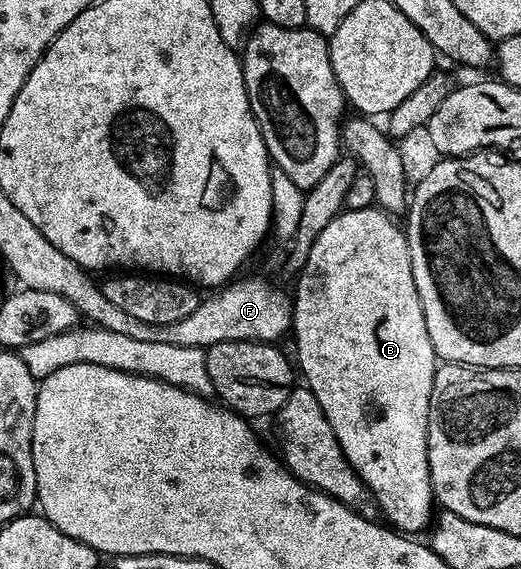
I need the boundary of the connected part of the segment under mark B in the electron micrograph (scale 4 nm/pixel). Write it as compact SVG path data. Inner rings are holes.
M378 207L369 209L347 209L342 213L338 213L333 219L333 223L329 223L329 227L325 227L325 231L321 231L321 235L317 235L317 243L313 243L313 251L309 251L309 259L305 263L303 272L298 274L295 285L295 293L293 292L293 338L295 337L295 349L299 352L299 361L297 357L297 369L305 380L306 388L313 391L313 395L317 395L317 403L321 403L321 411L325 411L325 419L329 419L329 427L333 427L333 435L337 435L337 443L341 443L341 451L345 451L345 459L353 467L353 471L357 471L357 475L362 479L363 485L367 488L368 494L373 498L378 512L384 513L386 524L390 528L404 535L419 535L419 532L426 530L433 521L433 510L436 508L435 492L431 490L431 476L429 475L429 463L427 462L427 420L429 419L429 407L431 406L431 392L433 391L433 379L435 378L435 370L437 368L437 358L435 356L435 348L429 339L429 331L425 327L425 315L421 307L421 299L417 295L417 287L413 283L413 271L411 270L411 256L409 255L409 243L407 242L407 234L404 226L399 225L394 216L390 213L384 213Z

